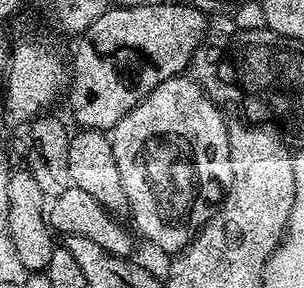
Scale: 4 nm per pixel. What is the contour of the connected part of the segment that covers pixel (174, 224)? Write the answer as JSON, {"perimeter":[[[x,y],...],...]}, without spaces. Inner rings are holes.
{"perimeter":[[[177,77],[162,81],[142,100],[137,107],[130,109],[130,113],[126,113],[126,117],[122,117],[122,121],[118,121],[118,125],[113,127],[110,132],[112,140],[112,152],[114,153],[114,161],[118,161],[118,174],[122,176],[122,185],[126,188],[126,197],[128,198],[128,211],[130,215],[136,218],[135,230],[145,235],[154,246],[160,251],[172,251],[171,253],[179,253],[191,243],[197,231],[212,218],[214,212],[222,203],[222,187],[220,191],[220,170],[225,170],[228,161],[228,129],[229,124],[224,123],[225,113],[216,103],[209,98],[203,88],[196,83],[192,77]]]}

